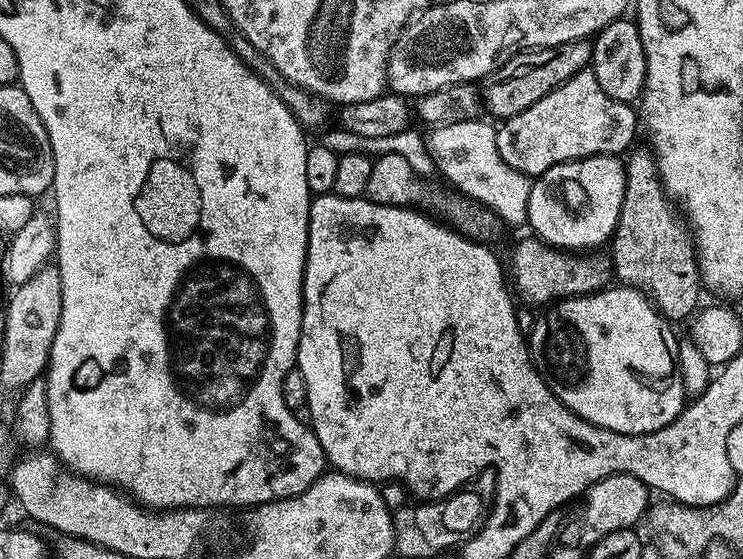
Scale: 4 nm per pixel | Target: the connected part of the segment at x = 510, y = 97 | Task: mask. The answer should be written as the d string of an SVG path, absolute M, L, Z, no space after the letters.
M592 40L562 42L562 46L521 50L508 57L497 67L487 81L488 89L482 92L486 108L499 118L507 118L534 106L538 98L546 98L550 90L562 86L574 74L585 71L592 62Z

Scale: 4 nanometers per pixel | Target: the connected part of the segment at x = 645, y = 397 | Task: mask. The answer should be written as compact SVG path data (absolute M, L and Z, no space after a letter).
M609 286L600 289L599 292L591 292L588 296L569 296L567 300L559 301L545 312L548 313L537 319L530 335L527 337L528 350L532 354L534 366L540 371L540 377L548 383L548 389L574 414L578 414L583 420L599 428L614 430L618 434L626 434L627 436L641 436L647 432L662 430L662 426L674 422L674 418L679 416L680 411L686 407L682 374L678 370L678 362L676 361L678 336L672 333L673 325L656 311L655 304L639 288Z

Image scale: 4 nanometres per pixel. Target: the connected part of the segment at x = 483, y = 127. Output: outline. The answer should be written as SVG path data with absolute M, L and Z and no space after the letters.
M486 120L450 122L450 126L432 128L428 136L428 156L451 187L490 209L500 219L501 225L527 225L532 180L514 170L514 166L510 166L502 154L498 154L496 128L488 125Z

